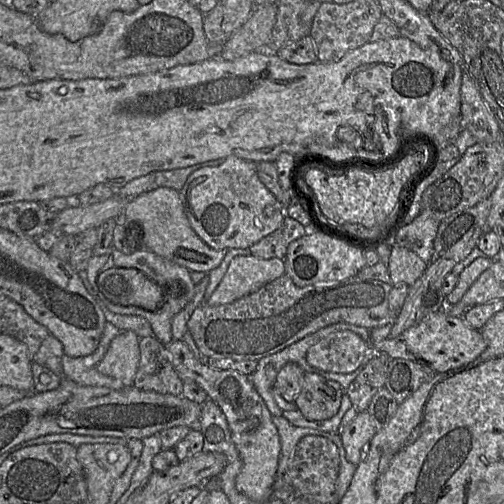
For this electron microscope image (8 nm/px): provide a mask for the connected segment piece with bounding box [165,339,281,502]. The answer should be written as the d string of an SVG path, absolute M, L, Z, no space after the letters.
M173 339L165 345L170 355L172 365L184 382L194 382L201 387L224 413L231 438L242 461L242 468L235 480L237 490L253 502L268 501L275 482L278 463L281 456L281 441L278 430L273 423L273 416L266 403L257 392L249 376L237 371L216 370L209 367L202 359L197 358L189 346L182 340Z

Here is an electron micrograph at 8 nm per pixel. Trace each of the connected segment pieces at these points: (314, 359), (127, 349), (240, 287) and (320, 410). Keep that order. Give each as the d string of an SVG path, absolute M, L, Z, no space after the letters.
M391 324L370 330L370 341L351 331L332 333L311 346L306 355L307 363L319 370L332 373L353 373L375 354L372 342L389 337Z
M131 330L120 331L110 342L97 370L121 381L124 387L132 386L140 361L139 340Z
M235 256L206 303L211 306L232 303L283 275L283 259Z
M305 372L302 390L294 404L307 420L327 420L338 413L344 394L337 382Z

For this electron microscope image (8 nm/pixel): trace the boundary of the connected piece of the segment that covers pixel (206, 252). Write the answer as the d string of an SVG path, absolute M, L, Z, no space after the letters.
M159 187L127 200L123 214L125 220L138 222L144 232L143 248L173 261L190 271L208 273L218 267L226 250L215 250L208 246L193 230L184 210L179 191Z

